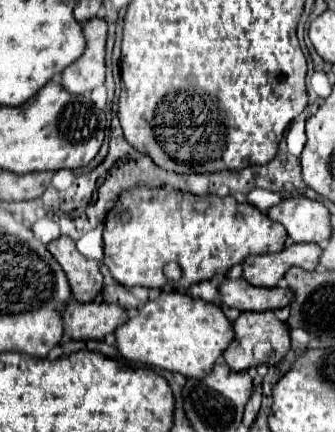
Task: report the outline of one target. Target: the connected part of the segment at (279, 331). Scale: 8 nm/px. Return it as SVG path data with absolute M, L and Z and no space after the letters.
M273 311L241 313L233 323L233 331L235 337L223 353L225 363L233 371L247 371L249 367L257 365L253 357L253 347L259 341L269 341L273 345L275 361L285 357L285 353L289 351L289 329L273 315Z

